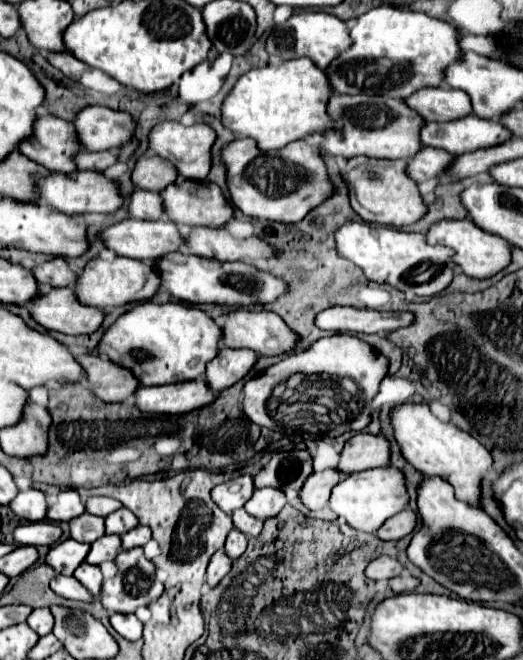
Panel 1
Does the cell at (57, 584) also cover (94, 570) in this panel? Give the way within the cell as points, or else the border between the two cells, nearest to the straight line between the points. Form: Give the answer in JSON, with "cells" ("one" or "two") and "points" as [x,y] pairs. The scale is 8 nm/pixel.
{"cells":"two","points":[[73,576],[80,583],[82,583],[82,585],[96,599]]}

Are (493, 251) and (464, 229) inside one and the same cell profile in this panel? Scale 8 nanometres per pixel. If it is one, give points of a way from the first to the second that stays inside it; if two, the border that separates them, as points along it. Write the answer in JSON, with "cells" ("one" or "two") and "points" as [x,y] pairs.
{"cells":"one","points":[[473,246]]}

